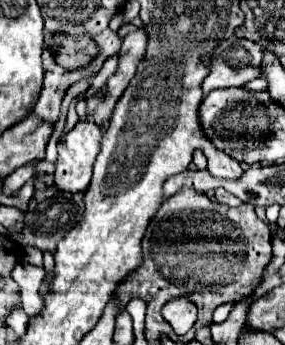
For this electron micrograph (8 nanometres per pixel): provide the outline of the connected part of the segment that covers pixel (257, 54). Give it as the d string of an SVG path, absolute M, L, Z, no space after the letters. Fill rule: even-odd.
M239 38L235 50L229 50L219 60L213 60L211 74L203 80L203 92L209 94L215 88L245 86L261 76L261 60L265 50L245 38Z

